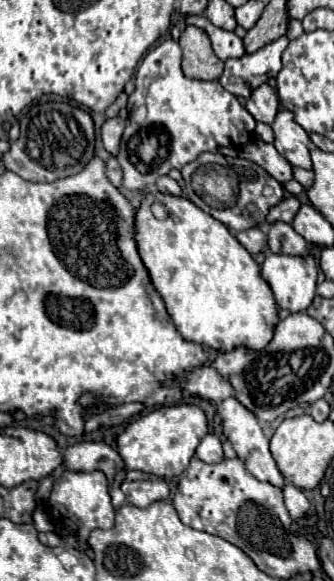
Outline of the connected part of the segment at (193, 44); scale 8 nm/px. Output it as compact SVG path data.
M189 25L179 37L179 45L183 51L185 77L201 81L219 79L223 73L223 61L213 53L205 31Z

